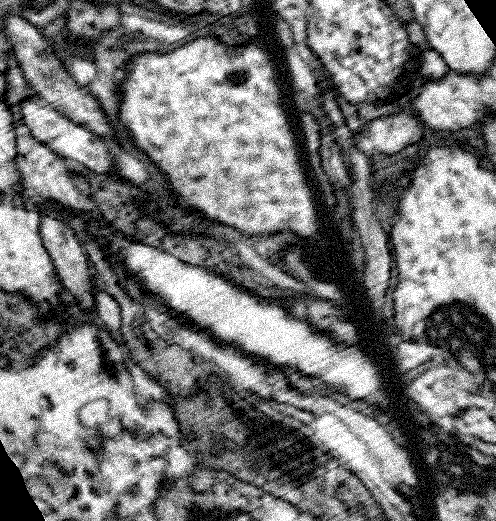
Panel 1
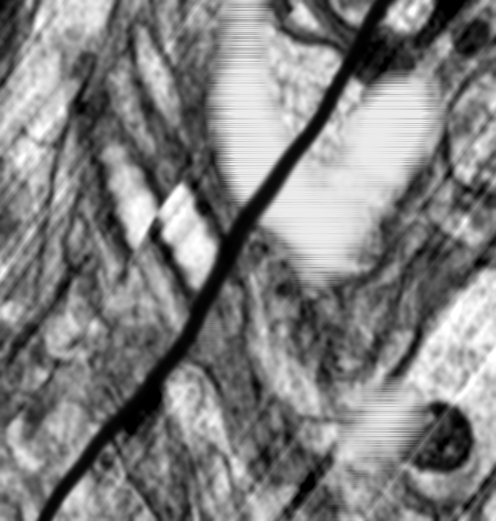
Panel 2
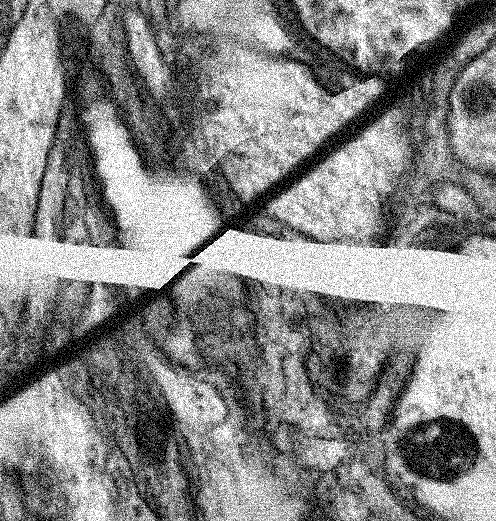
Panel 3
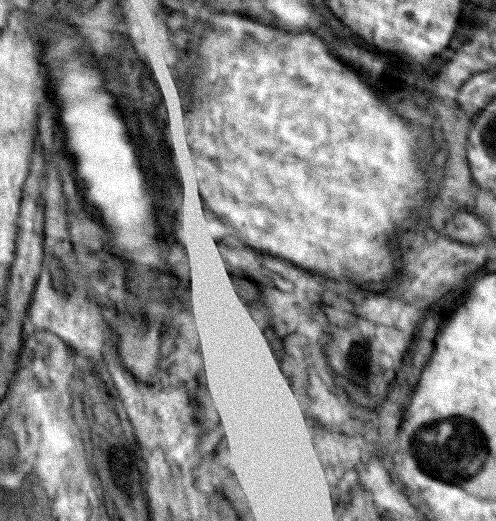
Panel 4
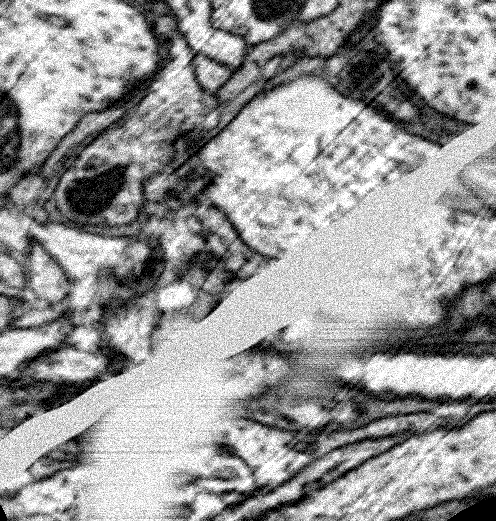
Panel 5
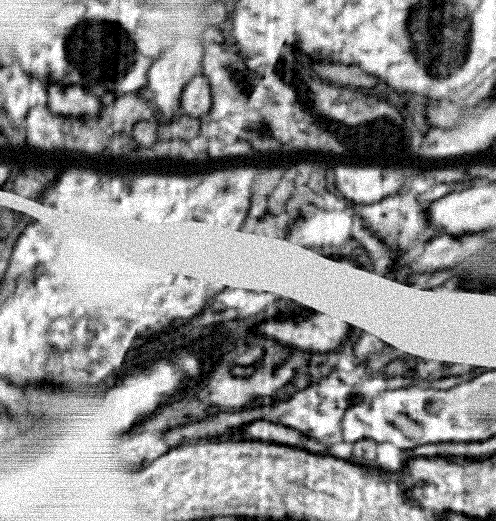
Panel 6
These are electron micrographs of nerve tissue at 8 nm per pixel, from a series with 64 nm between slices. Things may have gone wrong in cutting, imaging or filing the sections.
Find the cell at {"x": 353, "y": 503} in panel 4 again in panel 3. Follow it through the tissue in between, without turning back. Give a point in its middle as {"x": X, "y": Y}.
{"x": 351, "y": 511}

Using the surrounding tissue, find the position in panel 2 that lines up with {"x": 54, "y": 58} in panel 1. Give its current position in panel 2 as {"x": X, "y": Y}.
{"x": 190, "y": 18}

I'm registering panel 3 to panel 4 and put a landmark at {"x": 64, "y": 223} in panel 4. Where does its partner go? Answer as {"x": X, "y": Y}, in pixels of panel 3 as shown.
{"x": 83, "y": 222}

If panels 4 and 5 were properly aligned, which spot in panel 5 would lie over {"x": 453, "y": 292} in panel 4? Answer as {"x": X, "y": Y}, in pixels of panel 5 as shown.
{"x": 146, "y": 89}

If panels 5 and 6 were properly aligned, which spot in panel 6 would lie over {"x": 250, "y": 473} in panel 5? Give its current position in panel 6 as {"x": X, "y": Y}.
{"x": 342, "y": 427}

